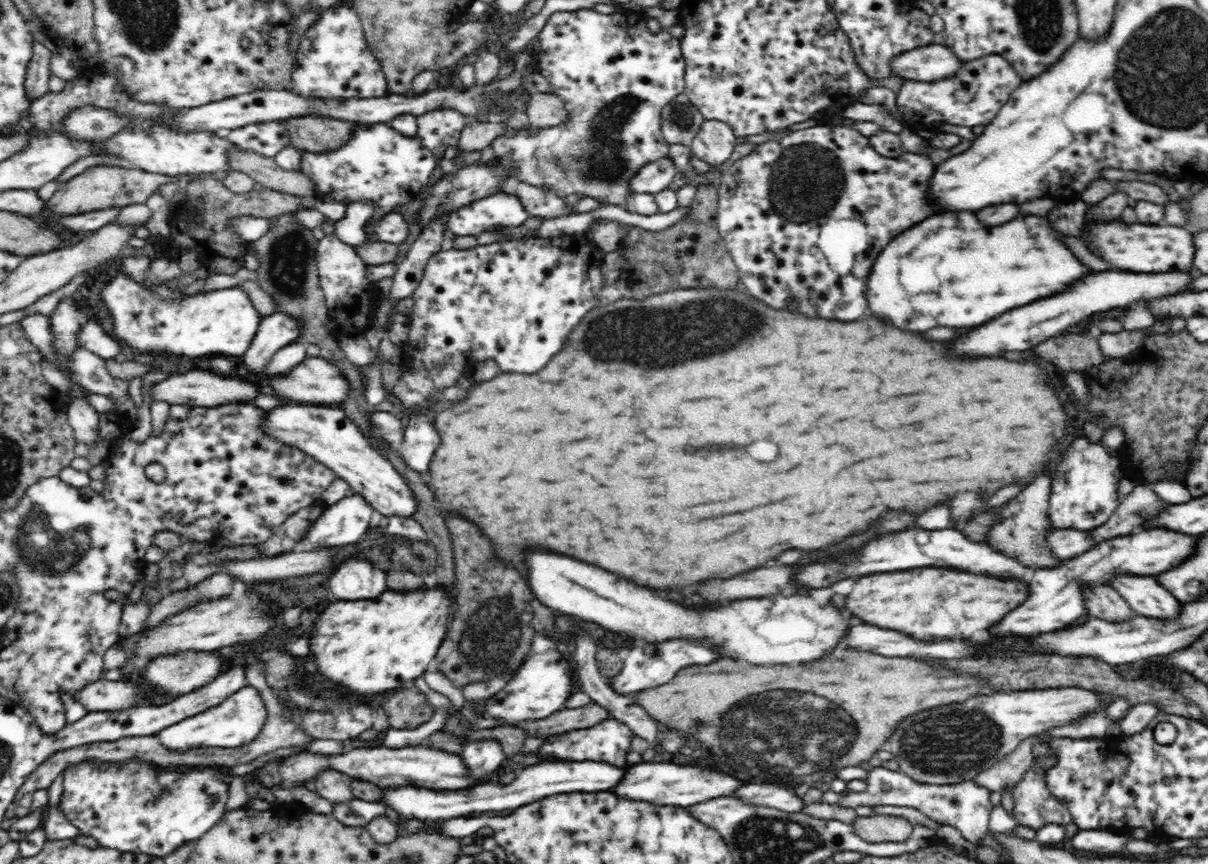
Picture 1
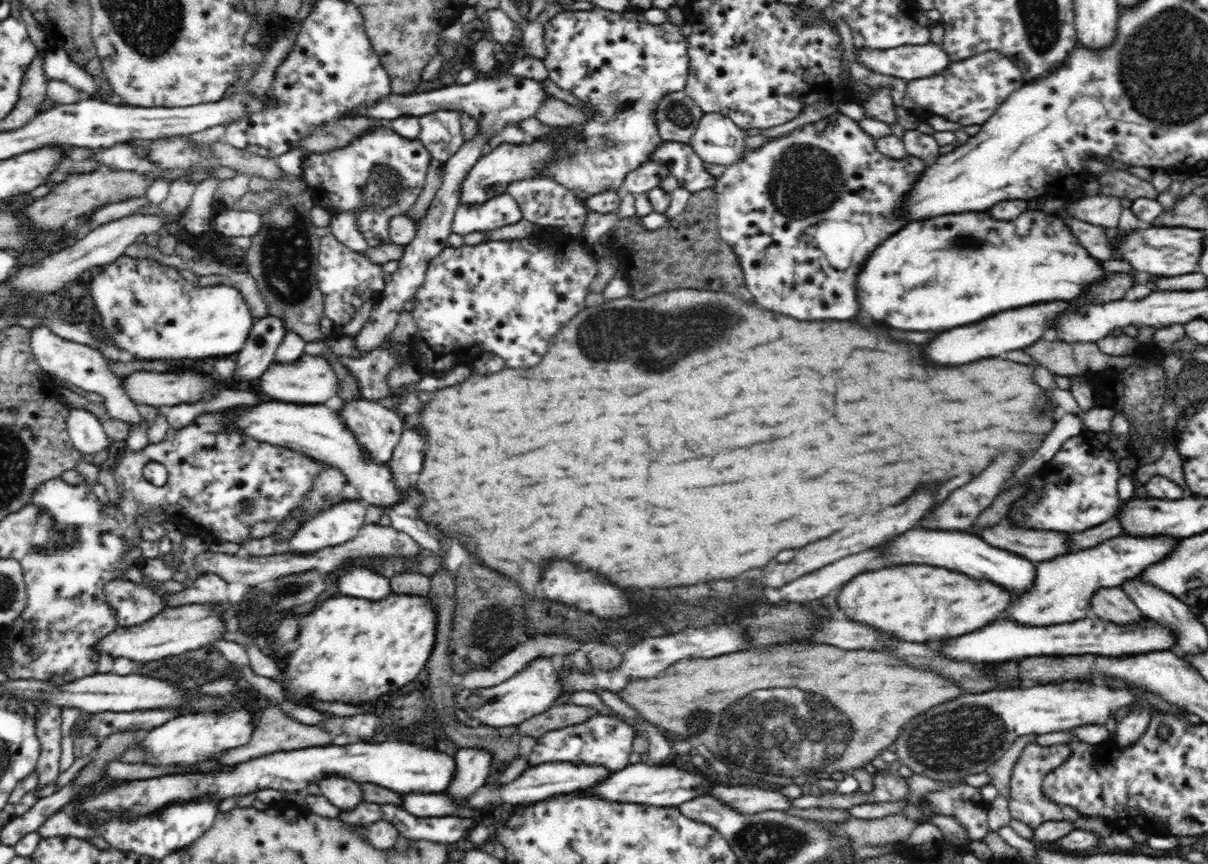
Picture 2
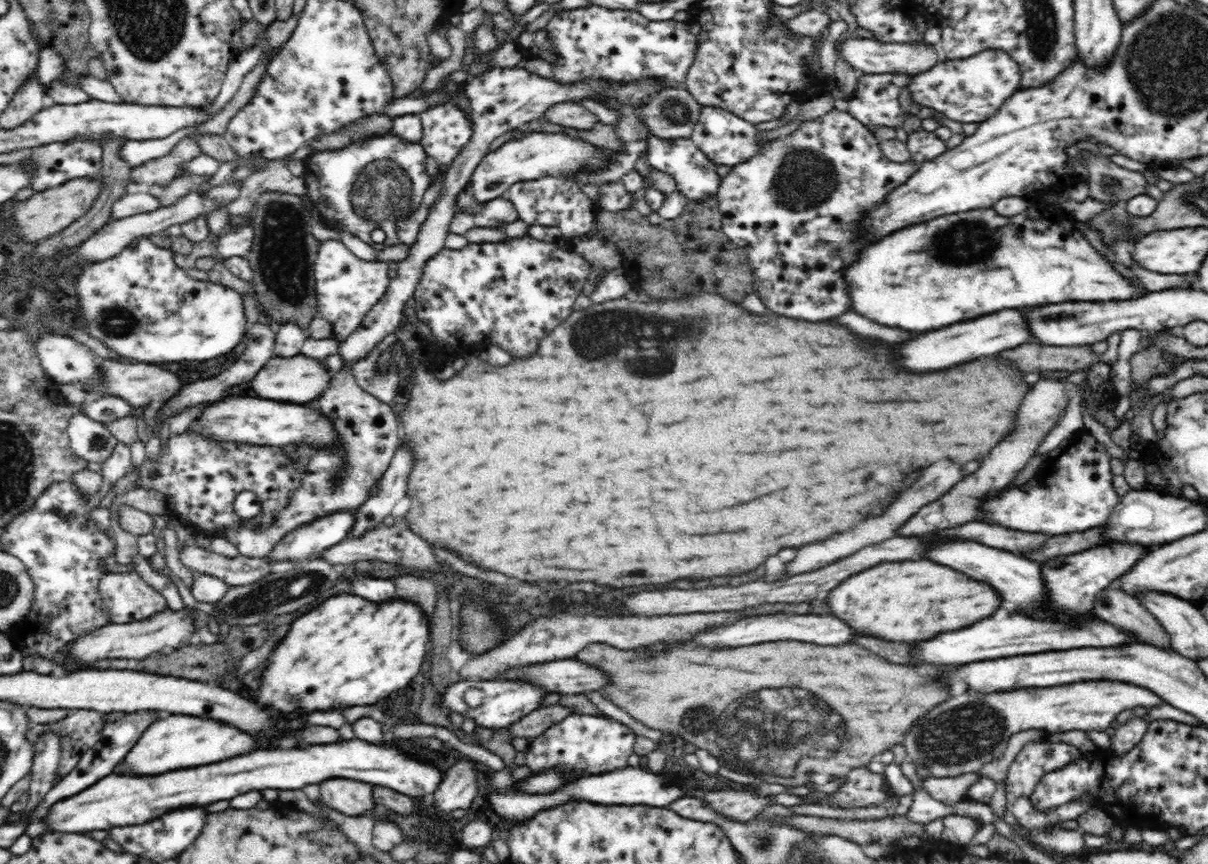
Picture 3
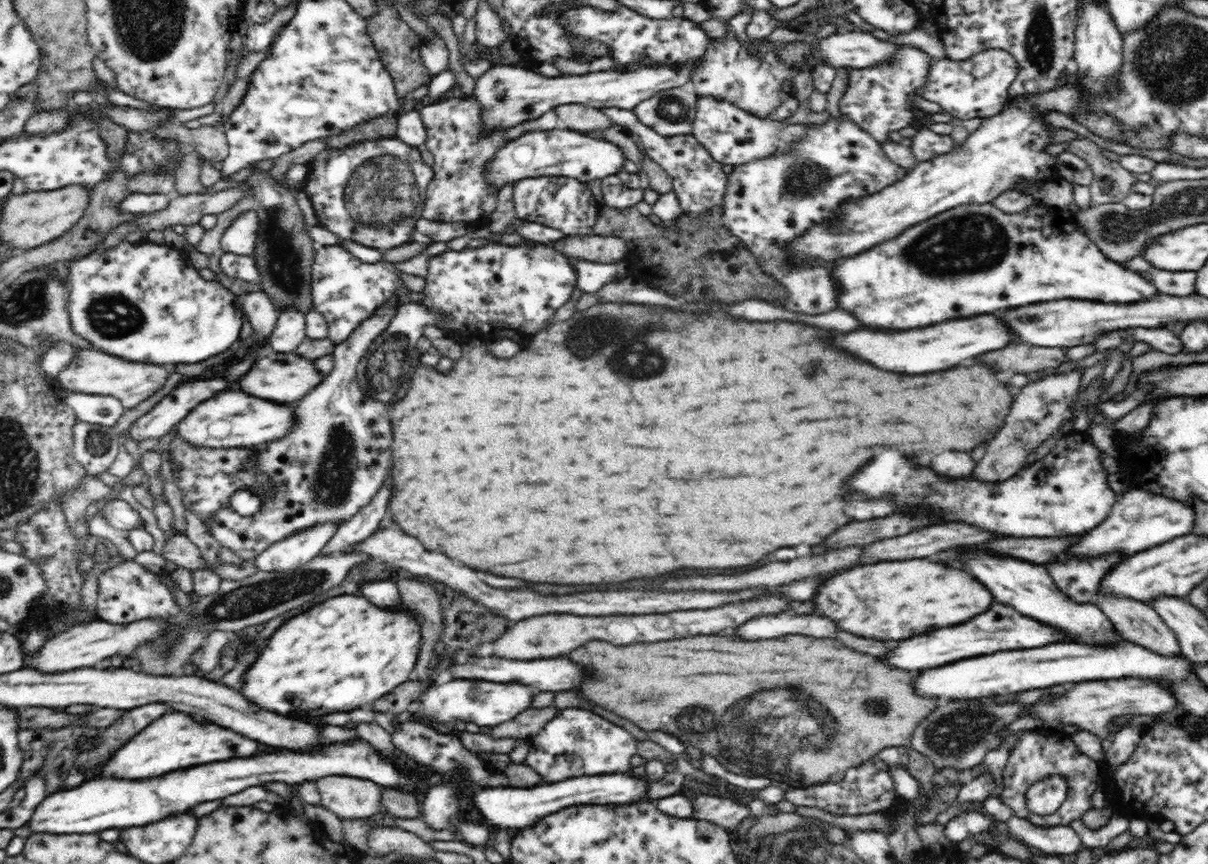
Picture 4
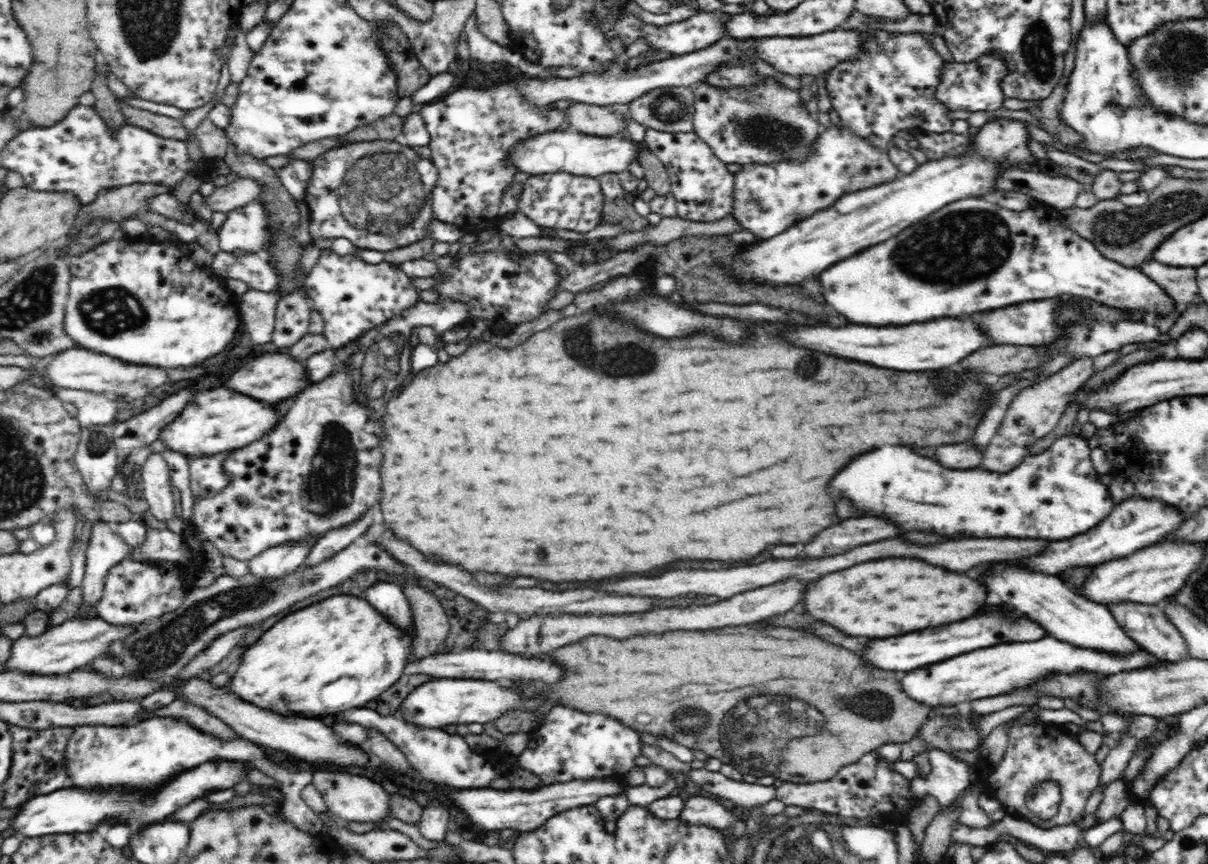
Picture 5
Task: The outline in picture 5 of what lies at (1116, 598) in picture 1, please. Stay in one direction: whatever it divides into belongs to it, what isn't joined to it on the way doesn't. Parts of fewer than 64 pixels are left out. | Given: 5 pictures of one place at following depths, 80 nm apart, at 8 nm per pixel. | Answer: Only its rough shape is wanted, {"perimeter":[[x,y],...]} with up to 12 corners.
{"perimeter":[[1161,605],[1107,606],[1124,632],[1160,661],[1188,658]]}

